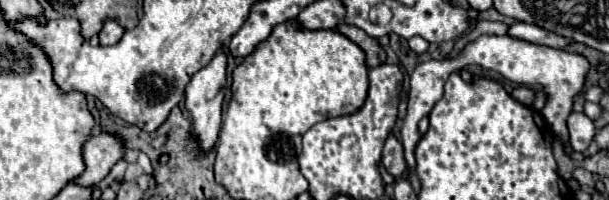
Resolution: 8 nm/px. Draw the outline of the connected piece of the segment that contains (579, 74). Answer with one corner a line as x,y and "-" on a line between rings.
483,35
477,41
469,43
465,47
465,51
461,51
461,55
457,59
461,61
463,67
477,63
477,65
481,65
485,69
493,69
493,71
501,73
509,81
541,89
543,95
545,95
545,105
541,109
541,115
551,125
553,133
561,135
562,145
569,145
566,119
567,115
571,113
571,109
573,109
575,97
585,87
587,73
591,69
591,63
587,61
587,57
583,57
579,53
569,53
569,51
563,51
563,49
553,49
553,47
525,43
525,41
513,39
509,35
503,35
503,37

